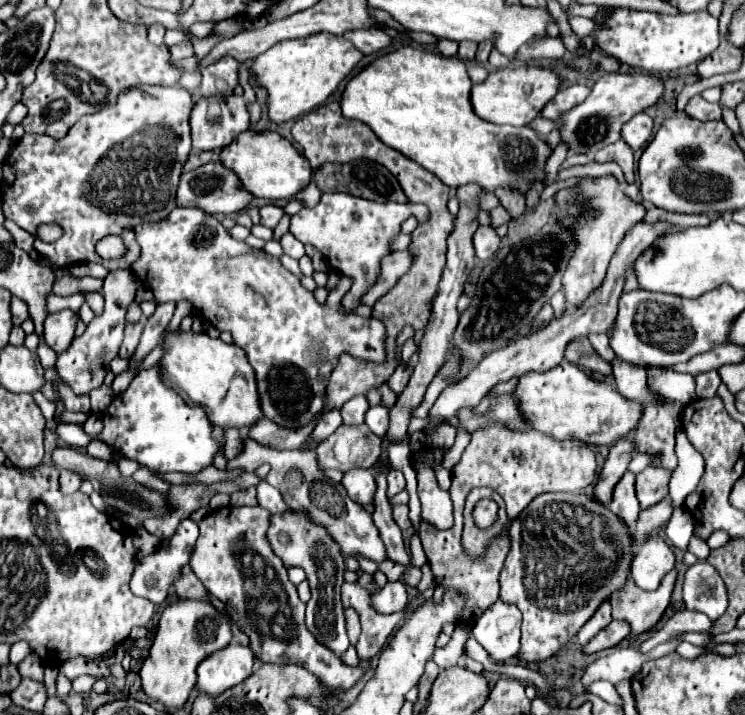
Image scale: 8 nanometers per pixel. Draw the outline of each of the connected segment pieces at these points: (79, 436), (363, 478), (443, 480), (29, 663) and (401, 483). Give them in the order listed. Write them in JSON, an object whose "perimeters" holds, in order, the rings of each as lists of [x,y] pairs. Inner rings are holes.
{"perimeters":[[[[60,423],[56,427],[56,433],[66,445],[72,445],[72,447],[86,447],[92,439],[82,431],[80,425],[74,425],[74,423]]],[[[356,469],[356,471],[348,471],[342,479],[344,489],[348,491],[348,497],[356,503],[364,505],[372,505],[372,497],[376,493],[376,479],[372,475],[372,471],[368,469]]],[[[438,465],[434,469],[436,479],[438,481],[439,486],[444,490],[449,490],[452,484],[452,474],[450,471],[445,469],[442,465]]],[[[28,655],[20,665],[18,671],[22,677],[26,679],[34,679],[34,681],[42,681],[44,677],[44,661],[38,659],[36,655]]],[[[390,471],[388,473],[388,499],[392,499],[396,493],[400,493],[400,491],[404,491],[404,487],[406,487],[406,481],[404,481],[404,475],[402,475],[402,471]]]]}

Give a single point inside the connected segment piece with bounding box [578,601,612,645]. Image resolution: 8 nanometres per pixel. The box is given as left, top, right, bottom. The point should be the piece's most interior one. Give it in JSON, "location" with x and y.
{"location":[601,618]}

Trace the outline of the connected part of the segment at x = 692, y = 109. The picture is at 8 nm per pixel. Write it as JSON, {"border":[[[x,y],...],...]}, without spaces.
{"border":[[[700,95],[692,97],[686,105],[686,115],[698,119],[698,121],[708,121],[708,119],[720,119],[720,105],[718,103],[708,103]]]}

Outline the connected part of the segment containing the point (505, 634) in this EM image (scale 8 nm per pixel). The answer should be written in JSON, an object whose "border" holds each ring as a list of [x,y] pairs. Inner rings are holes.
{"border":[[[496,601],[472,627],[472,637],[488,651],[488,655],[504,663],[514,659],[520,649],[520,623],[522,613],[514,603]]]}

